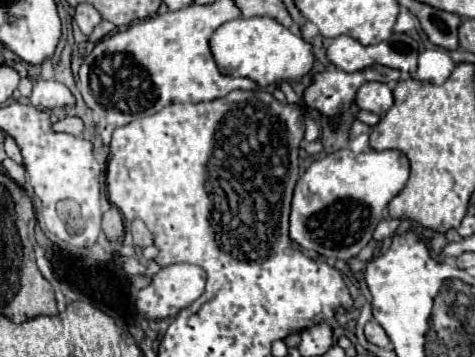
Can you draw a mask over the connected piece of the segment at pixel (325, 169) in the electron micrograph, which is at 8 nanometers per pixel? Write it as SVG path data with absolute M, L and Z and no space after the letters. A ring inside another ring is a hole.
M337 150L315 160L305 174L297 180L293 202L291 202L291 240L305 250L315 250L327 258L349 260L355 258L361 248L373 238L373 230L383 218L387 204L397 196L409 178L409 160L399 150L369 150L363 154L353 154L351 150Z

